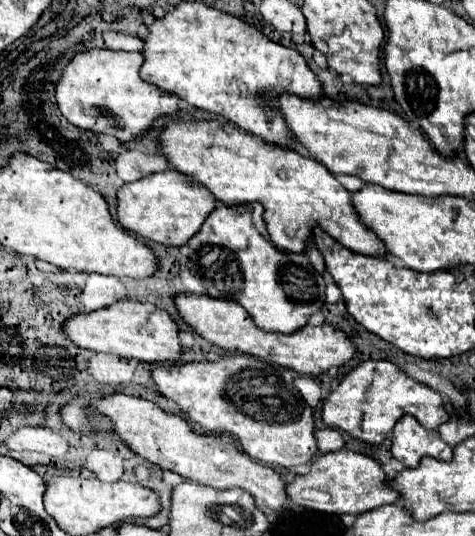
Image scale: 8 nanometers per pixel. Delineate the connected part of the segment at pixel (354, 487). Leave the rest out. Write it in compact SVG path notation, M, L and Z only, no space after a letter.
M335 450L321 454L311 460L309 474L297 474L293 482L285 484L287 498L303 508L327 512L327 514L361 514L373 510L383 504L393 504L397 500L397 492L385 484L387 476L381 470L379 462L371 456L351 452L351 450Z

